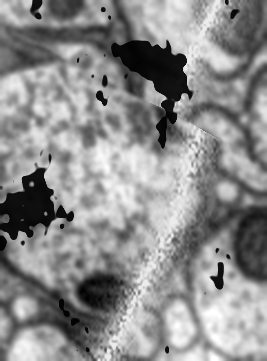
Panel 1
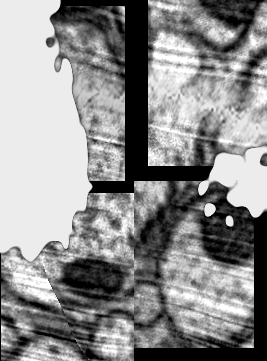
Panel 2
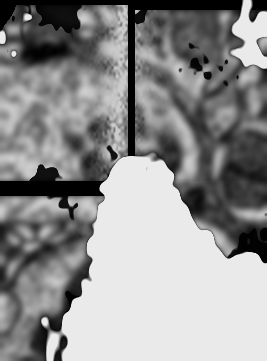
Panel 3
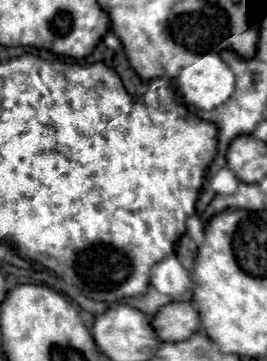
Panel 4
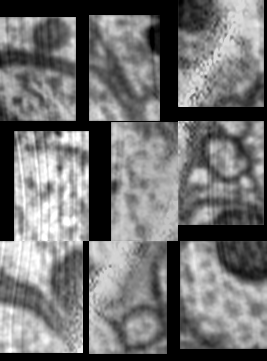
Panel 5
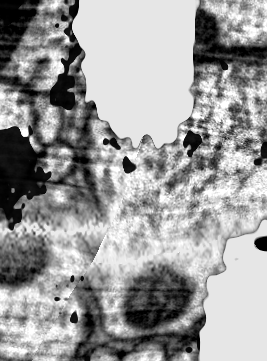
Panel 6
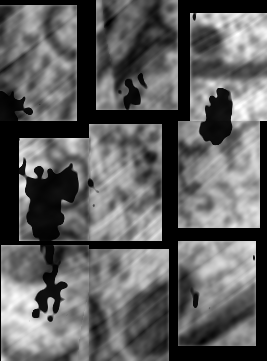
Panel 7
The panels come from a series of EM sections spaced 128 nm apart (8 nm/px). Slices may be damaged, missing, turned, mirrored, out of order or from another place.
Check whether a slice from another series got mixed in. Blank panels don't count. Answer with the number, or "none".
3

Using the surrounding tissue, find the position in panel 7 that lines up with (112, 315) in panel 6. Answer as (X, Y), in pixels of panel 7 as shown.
(116, 330)

